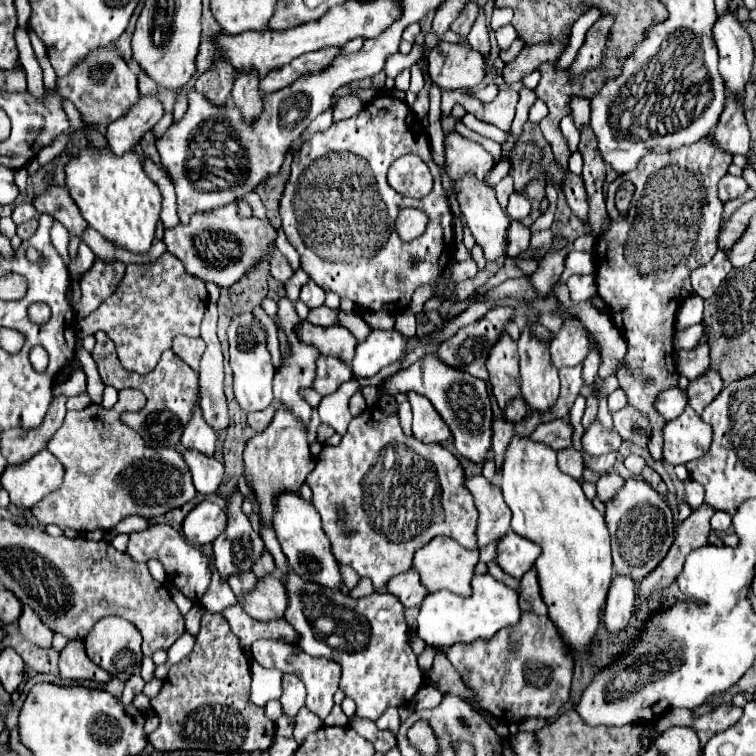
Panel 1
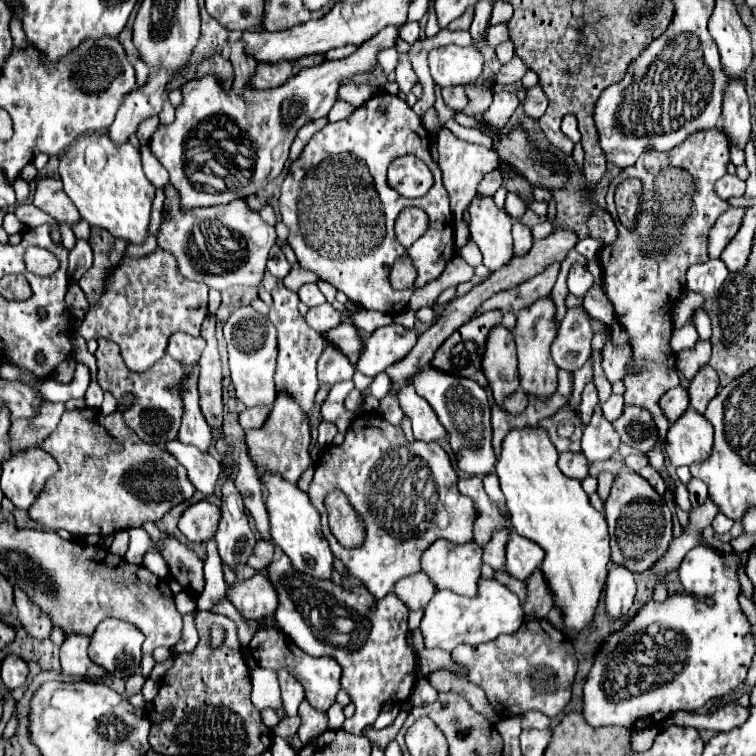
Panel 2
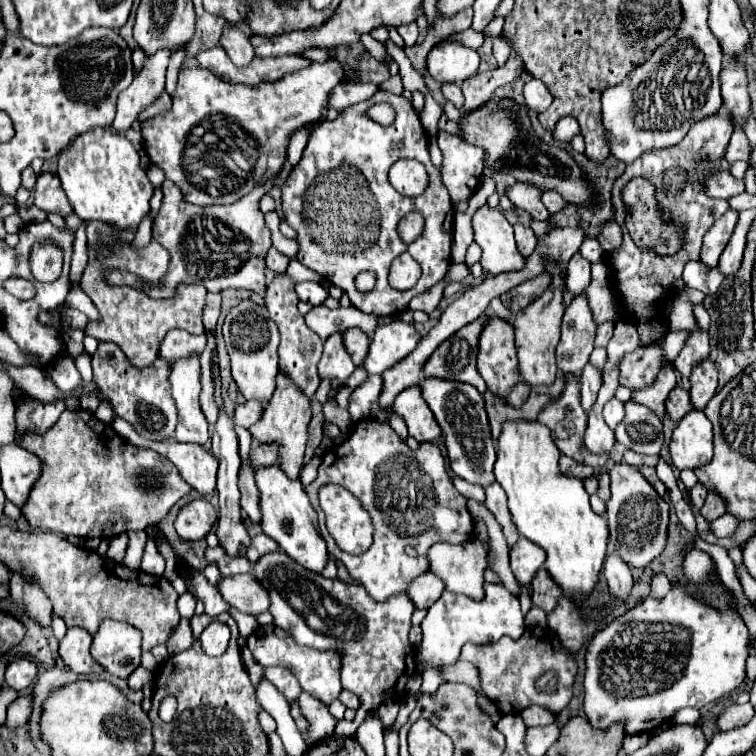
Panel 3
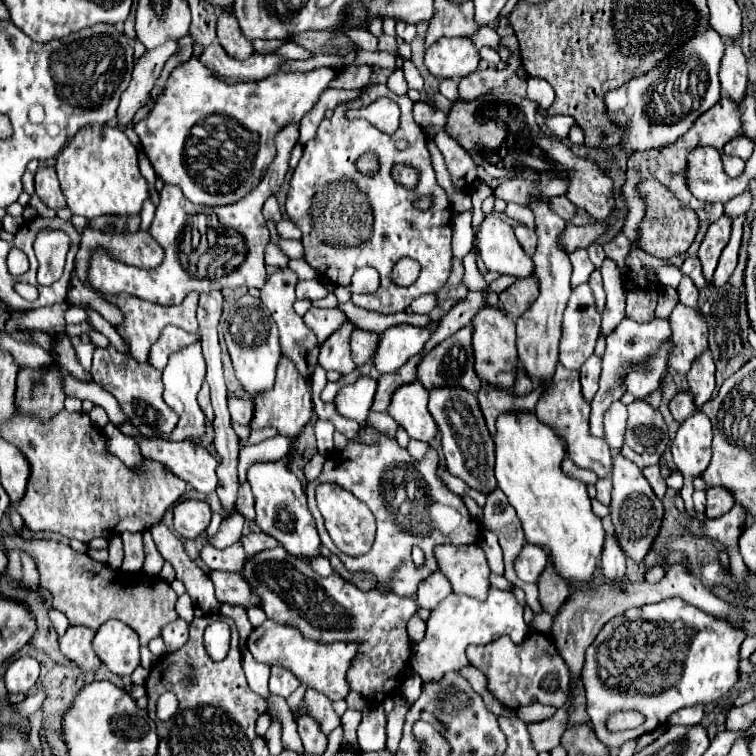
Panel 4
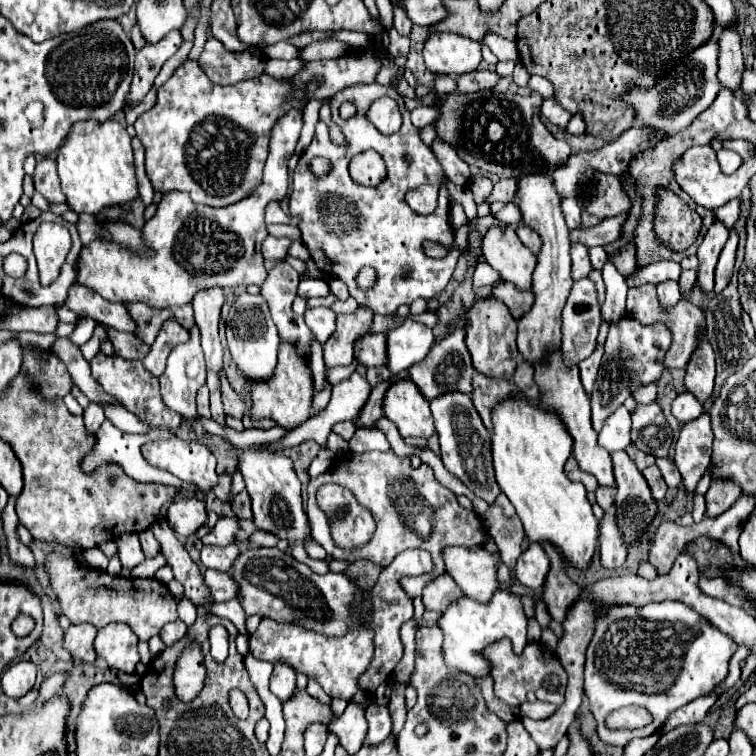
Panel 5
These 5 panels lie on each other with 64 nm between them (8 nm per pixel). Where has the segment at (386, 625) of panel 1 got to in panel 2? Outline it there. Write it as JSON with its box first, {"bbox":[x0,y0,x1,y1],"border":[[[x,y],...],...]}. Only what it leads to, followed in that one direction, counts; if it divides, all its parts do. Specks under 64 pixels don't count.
{"bbox":[268,554,416,734],"border":[[[284,554],[268,566],[268,576],[278,590],[280,606],[276,610],[276,624],[282,628],[282,632],[290,636],[292,642],[296,642],[296,646],[300,646],[306,654],[332,656],[342,666],[342,688],[356,706],[354,716],[342,726],[346,732],[362,734],[362,728],[374,724],[386,704],[402,704],[410,698],[416,684],[416,652],[408,642],[408,608],[396,594],[388,594],[388,598],[378,600],[364,588],[348,592],[334,582],[296,572]]]}

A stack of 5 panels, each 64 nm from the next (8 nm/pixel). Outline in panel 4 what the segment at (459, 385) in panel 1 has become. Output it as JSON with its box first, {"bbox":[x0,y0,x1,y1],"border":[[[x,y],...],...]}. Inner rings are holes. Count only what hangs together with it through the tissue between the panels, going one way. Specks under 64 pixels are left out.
{"bbox":[334,376,496,494],"border":[[[362,376],[356,384],[340,388],[334,404],[342,416],[356,420],[360,426],[366,426],[366,416],[372,408],[374,394],[376,394],[376,380],[370,376]],[[434,386],[428,390],[428,410],[432,412],[442,434],[446,470],[462,478],[470,488],[476,488],[482,494],[490,494],[496,488],[494,440],[486,428],[484,414],[480,414],[476,394],[460,390],[460,386]]]}

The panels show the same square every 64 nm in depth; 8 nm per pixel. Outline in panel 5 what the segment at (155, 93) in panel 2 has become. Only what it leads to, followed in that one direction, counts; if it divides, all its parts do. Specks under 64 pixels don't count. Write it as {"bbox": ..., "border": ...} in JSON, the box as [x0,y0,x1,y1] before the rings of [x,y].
{"bbox":[124,32,182,108],"border":[[[170,32],[166,38],[162,38],[158,44],[146,44],[138,54],[136,54],[136,64],[134,64],[134,78],[132,78],[132,86],[128,92],[128,102],[124,106],[132,108],[134,104],[138,104],[148,90],[154,84],[154,78],[158,76],[162,64],[180,48],[182,38],[180,32]]]}

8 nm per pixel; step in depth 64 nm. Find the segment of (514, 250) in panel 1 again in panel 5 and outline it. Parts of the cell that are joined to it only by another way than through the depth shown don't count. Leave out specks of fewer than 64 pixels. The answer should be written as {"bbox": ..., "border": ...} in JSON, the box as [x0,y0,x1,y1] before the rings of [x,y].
{"bbox":[516,226,542,254],"border":[[[518,226],[518,228],[516,228],[516,234],[518,234],[518,238],[522,240],[522,244],[528,246],[528,250],[532,250],[534,254],[538,254],[542,242],[540,242],[540,236],[538,236],[532,228],[528,228],[528,226]]]}

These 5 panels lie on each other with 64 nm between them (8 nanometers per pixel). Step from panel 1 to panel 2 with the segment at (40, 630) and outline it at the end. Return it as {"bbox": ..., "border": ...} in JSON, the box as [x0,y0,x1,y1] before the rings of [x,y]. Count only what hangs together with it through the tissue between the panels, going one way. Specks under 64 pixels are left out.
{"bbox":[14,590,52,640],"border":[[[16,590],[14,600],[16,600],[16,608],[18,608],[18,620],[22,622],[24,630],[32,638],[38,638],[38,640],[50,638],[50,632],[52,632],[50,618],[44,612],[40,612],[40,608],[34,602],[30,602],[24,592]]]}

